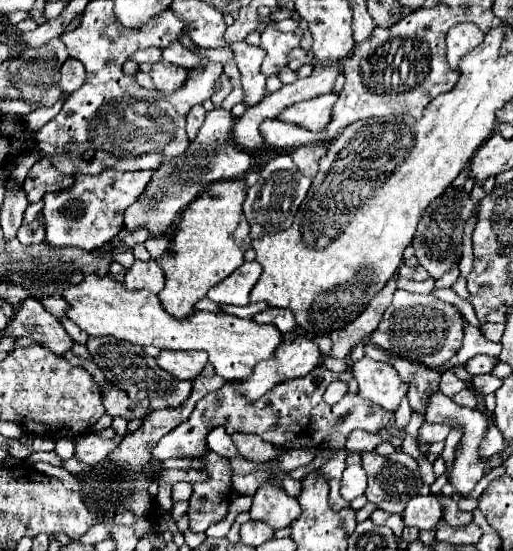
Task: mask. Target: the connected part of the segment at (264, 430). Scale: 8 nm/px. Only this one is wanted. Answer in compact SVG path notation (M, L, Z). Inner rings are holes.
M324 366L314 368L308 376L302 376L300 380L290 380L284 384L276 384L268 394L262 398L250 402L246 396L240 396L234 382L226 382L220 390L206 394L190 414L186 422L176 426L172 432L162 436L162 440L154 442L150 446L150 452L156 460L164 458L196 458L202 456L206 446L206 434L214 426L224 426L228 434L232 432L250 432L258 434L262 440L274 444L274 446L286 446L288 448L330 448L330 450L344 450L346 436L360 428L360 430L380 430L388 428L392 424L394 412L384 412L380 406L372 404L370 400L364 400L358 394L356 380L350 370L338 374L330 372ZM334 380L344 380L348 384L346 396L334 404L328 406L322 400L322 394L326 386Z

